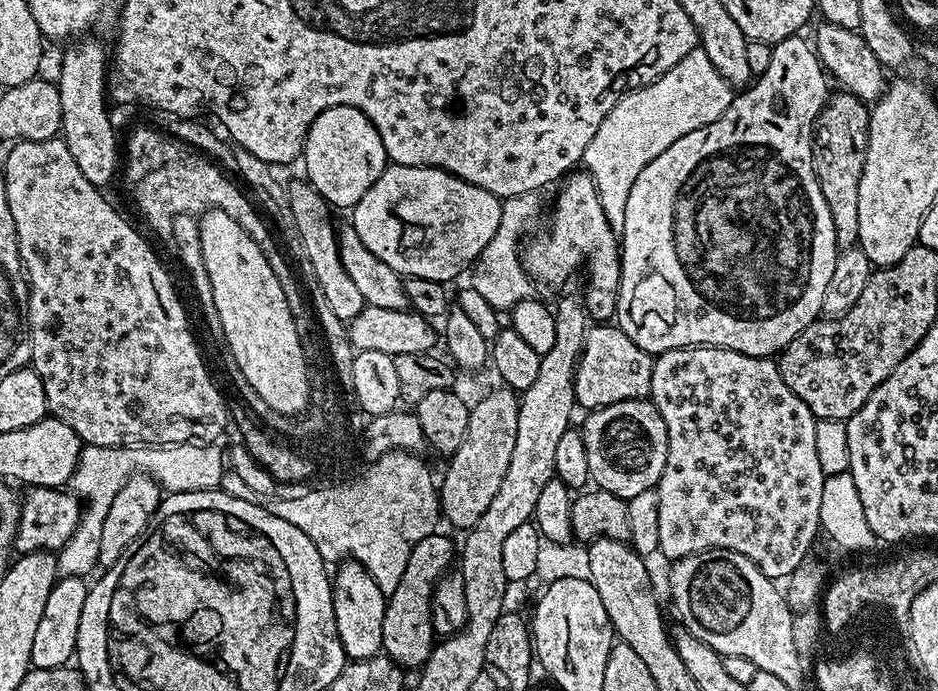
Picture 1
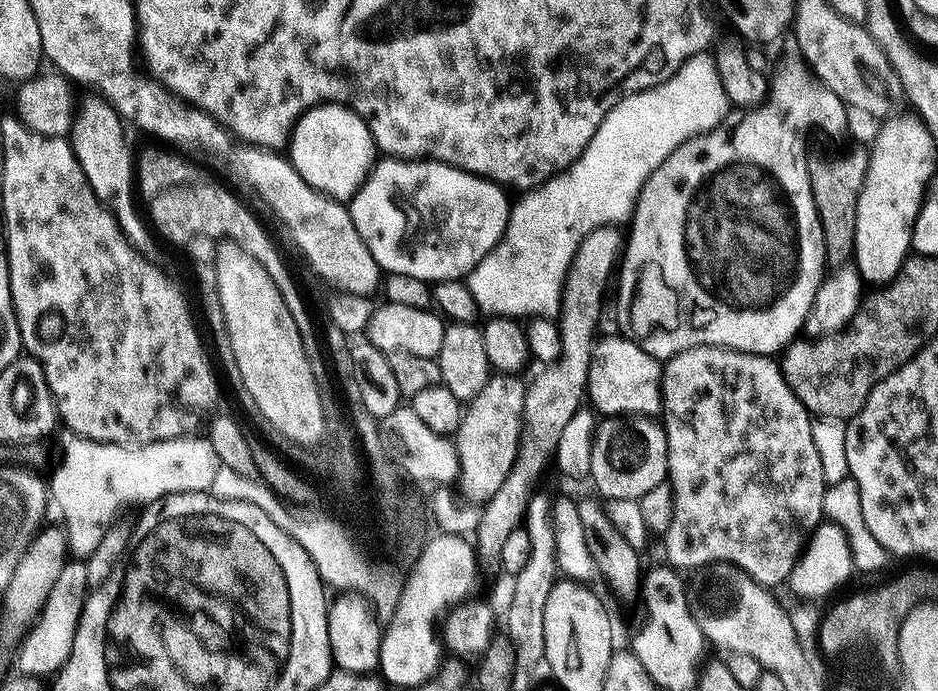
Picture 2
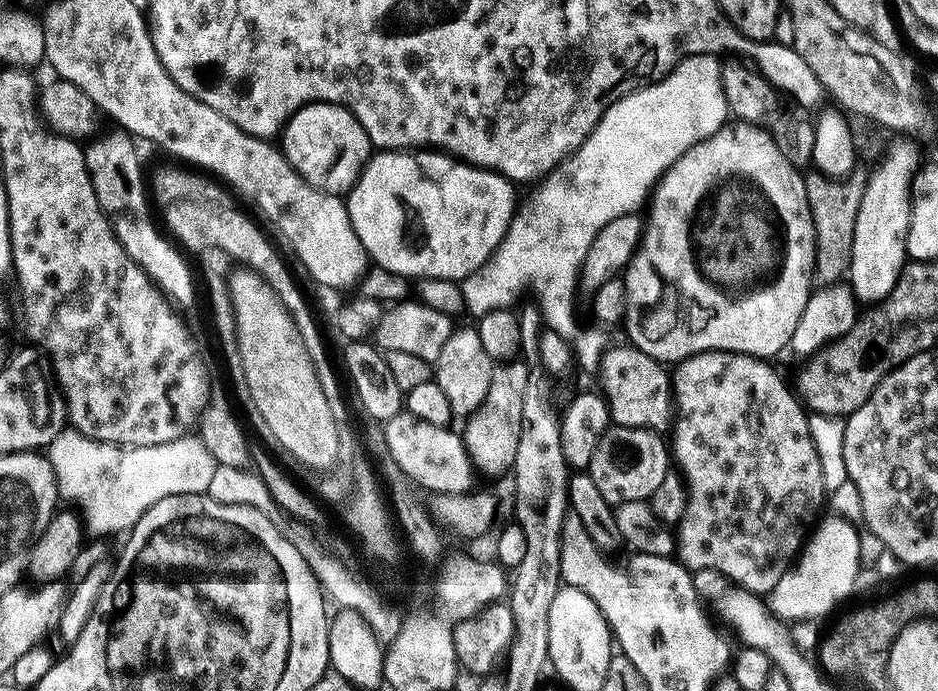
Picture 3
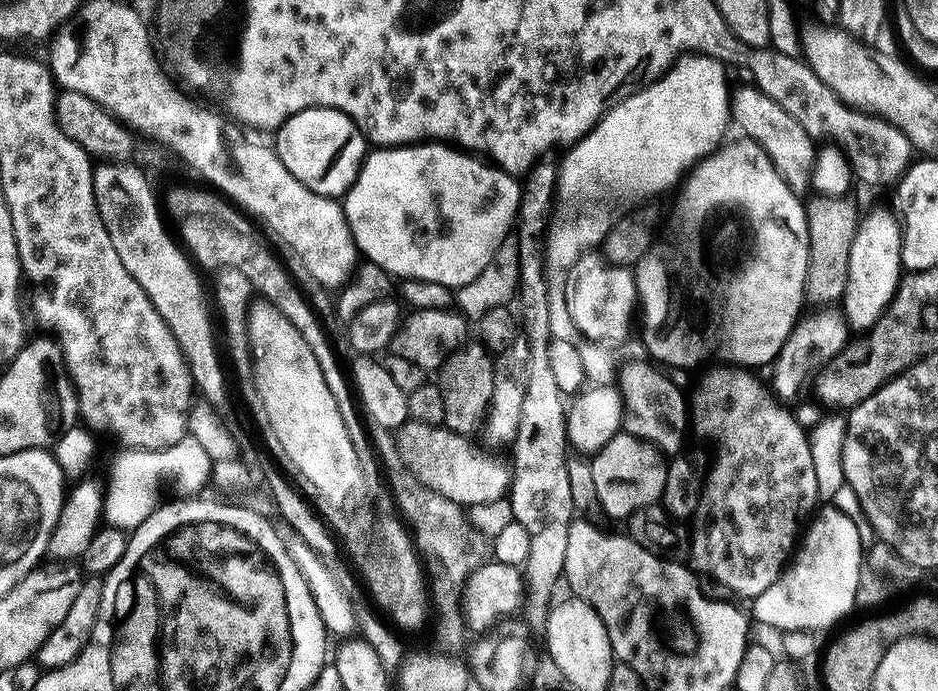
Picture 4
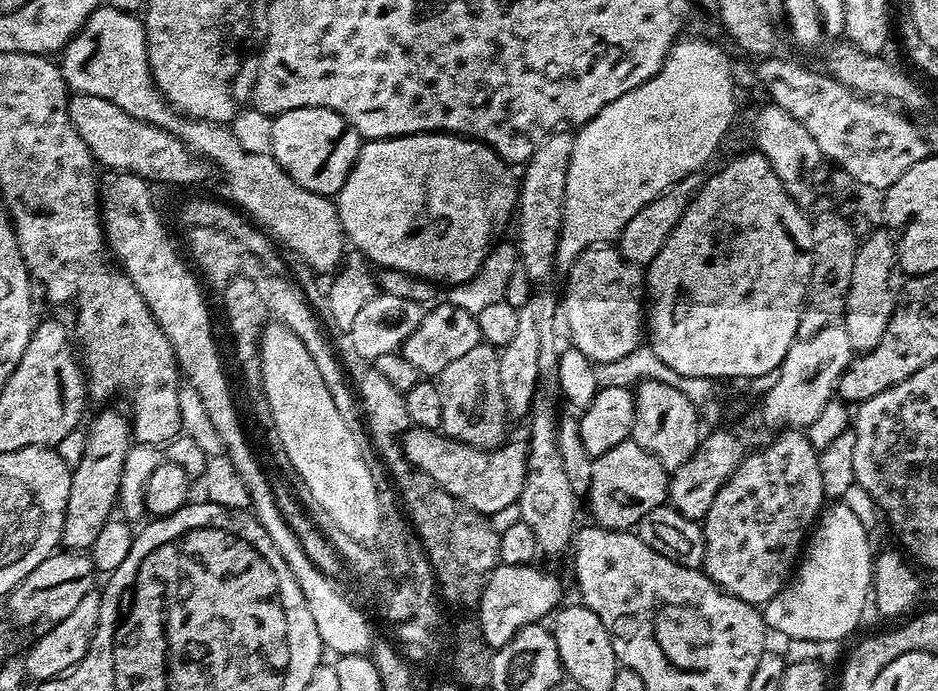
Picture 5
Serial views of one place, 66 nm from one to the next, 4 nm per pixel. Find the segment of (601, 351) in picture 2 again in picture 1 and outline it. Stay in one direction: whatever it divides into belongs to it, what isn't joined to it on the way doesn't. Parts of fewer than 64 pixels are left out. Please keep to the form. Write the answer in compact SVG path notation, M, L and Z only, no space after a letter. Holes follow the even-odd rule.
M604 322L589 327L584 348L580 351L580 361L576 364L576 380L572 384L577 405L591 410L614 402L647 397L652 390L652 362L650 353L630 342L618 326Z

